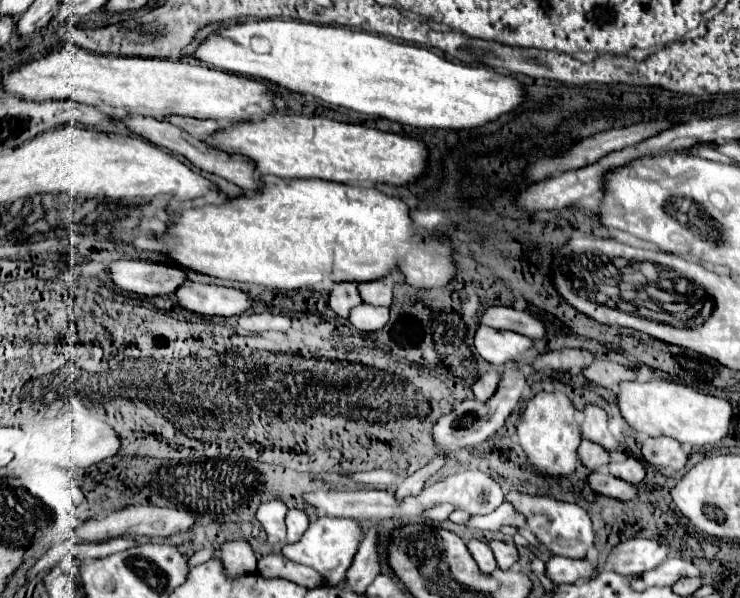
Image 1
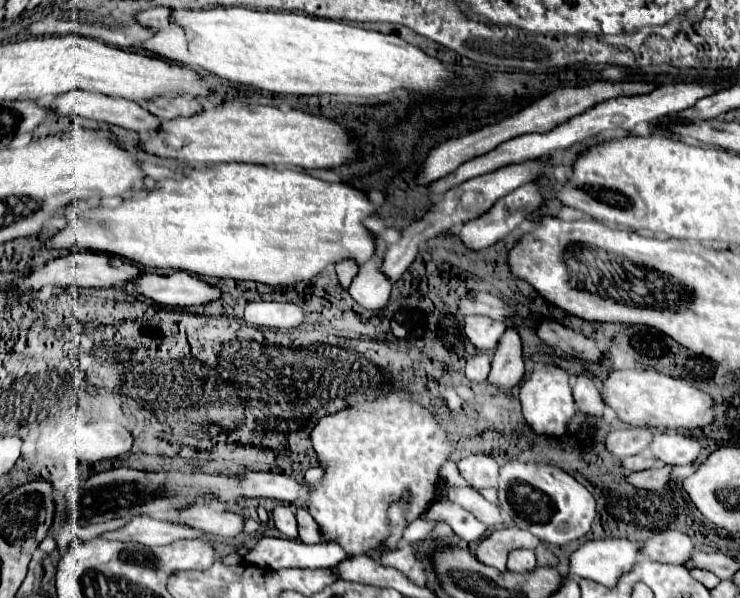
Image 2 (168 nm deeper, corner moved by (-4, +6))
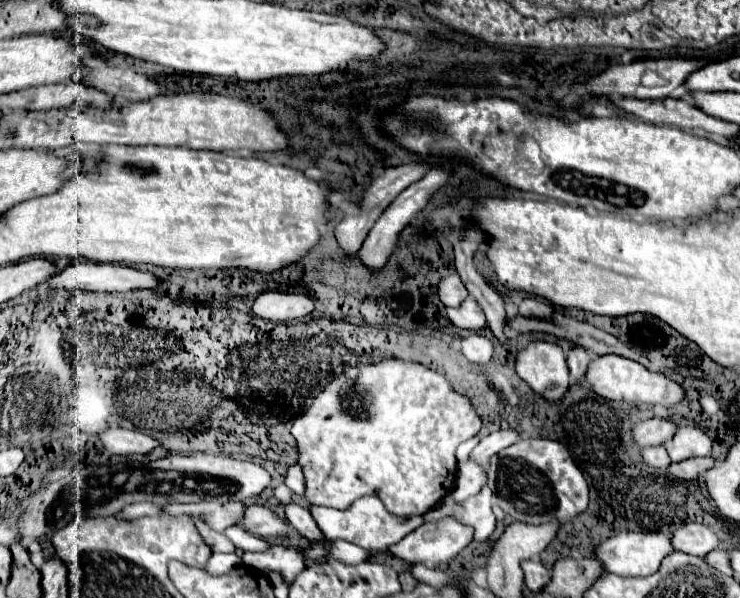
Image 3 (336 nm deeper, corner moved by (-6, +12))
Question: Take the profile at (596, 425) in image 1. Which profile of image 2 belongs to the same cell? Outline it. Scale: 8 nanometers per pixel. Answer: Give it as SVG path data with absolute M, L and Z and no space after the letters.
M576 384L574 386L574 402L582 414L594 416L594 418L604 418L606 402L594 384Z

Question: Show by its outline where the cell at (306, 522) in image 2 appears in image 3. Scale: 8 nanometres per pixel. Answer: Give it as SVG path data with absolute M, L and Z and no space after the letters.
M376 496L360 498L346 510L334 510L334 508L326 508L326 506L310 506L310 512L312 512L312 516L314 516L314 520L326 540L340 538L340 540L358 544L358 546L362 546L366 550L374 550L374 552L388 550L390 544L400 542L402 536L406 536L408 532L416 530L420 524L426 522L424 516L392 516L384 508L382 500Z

